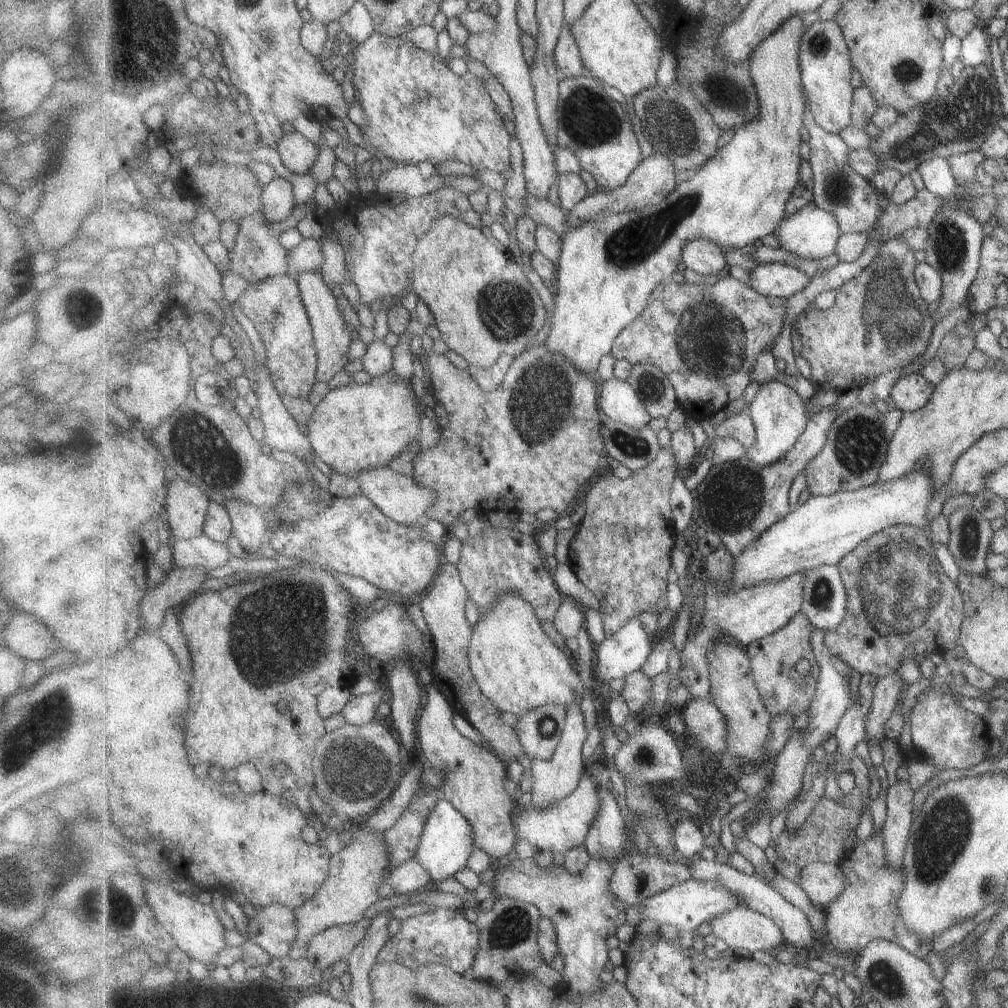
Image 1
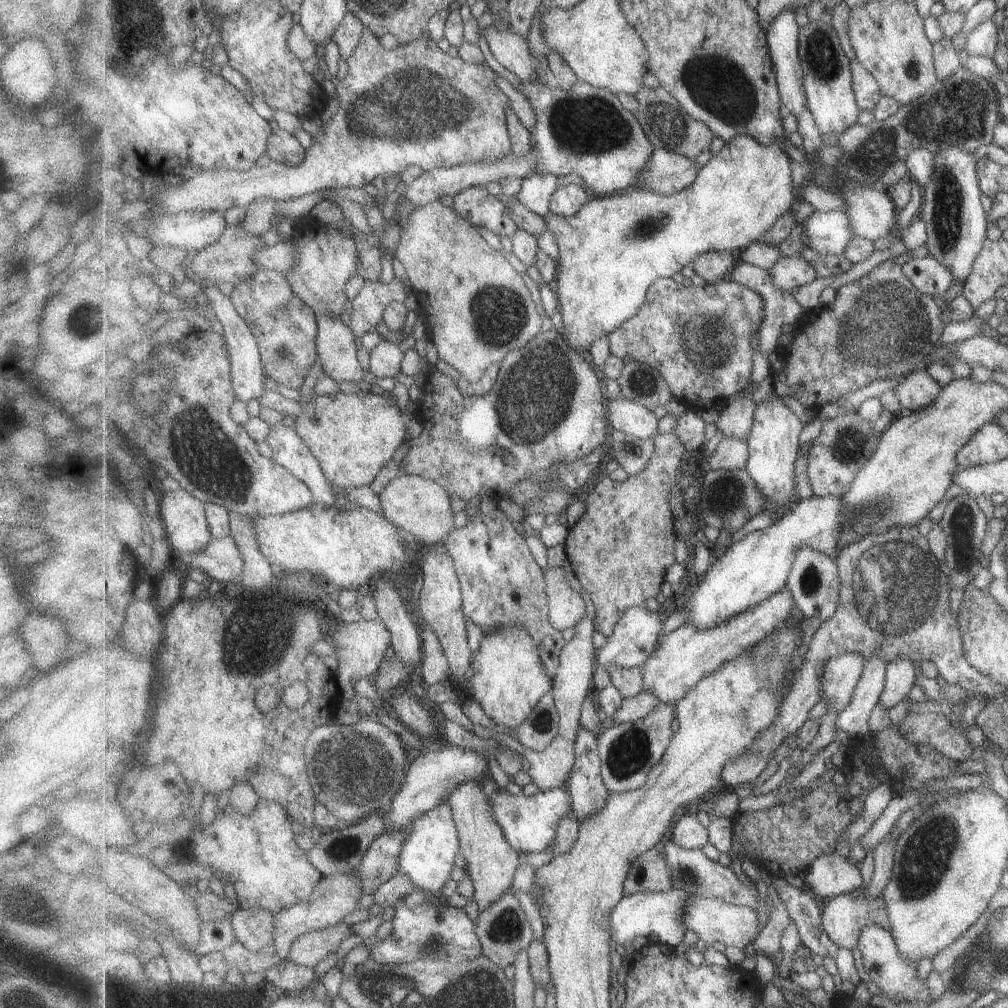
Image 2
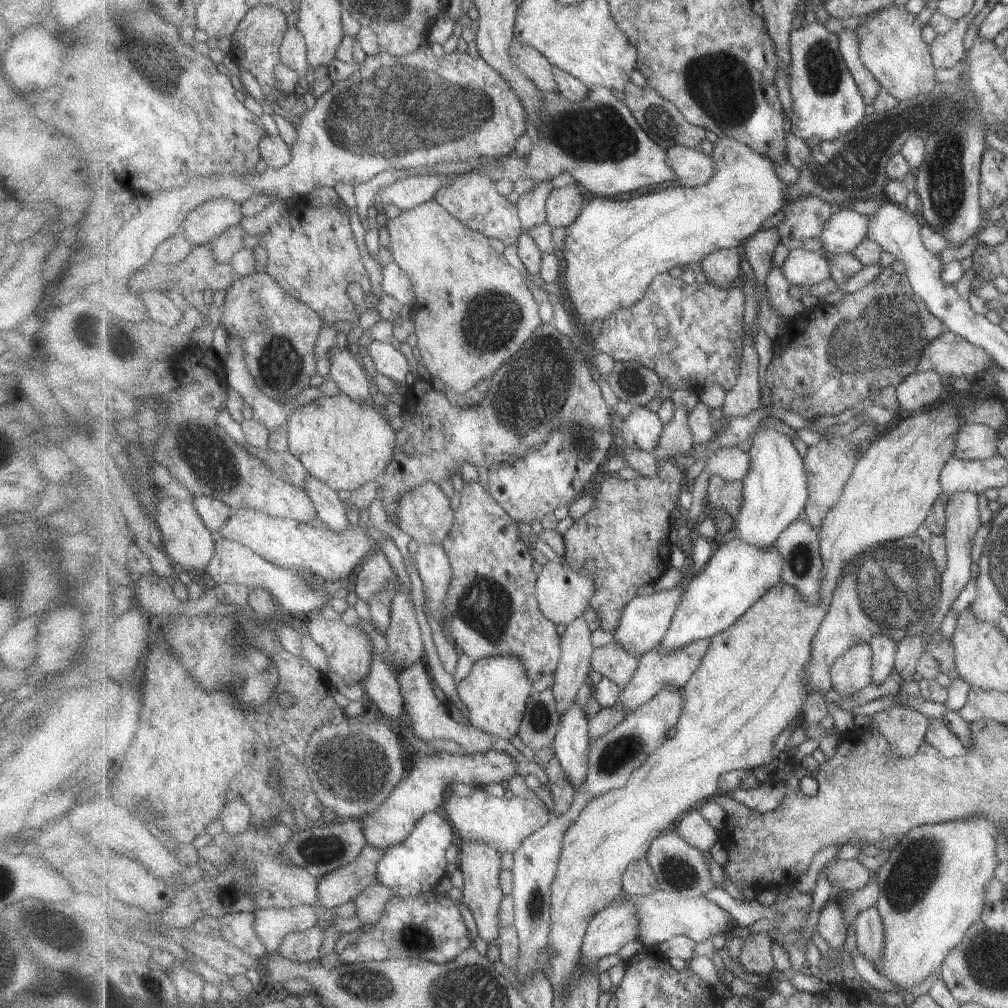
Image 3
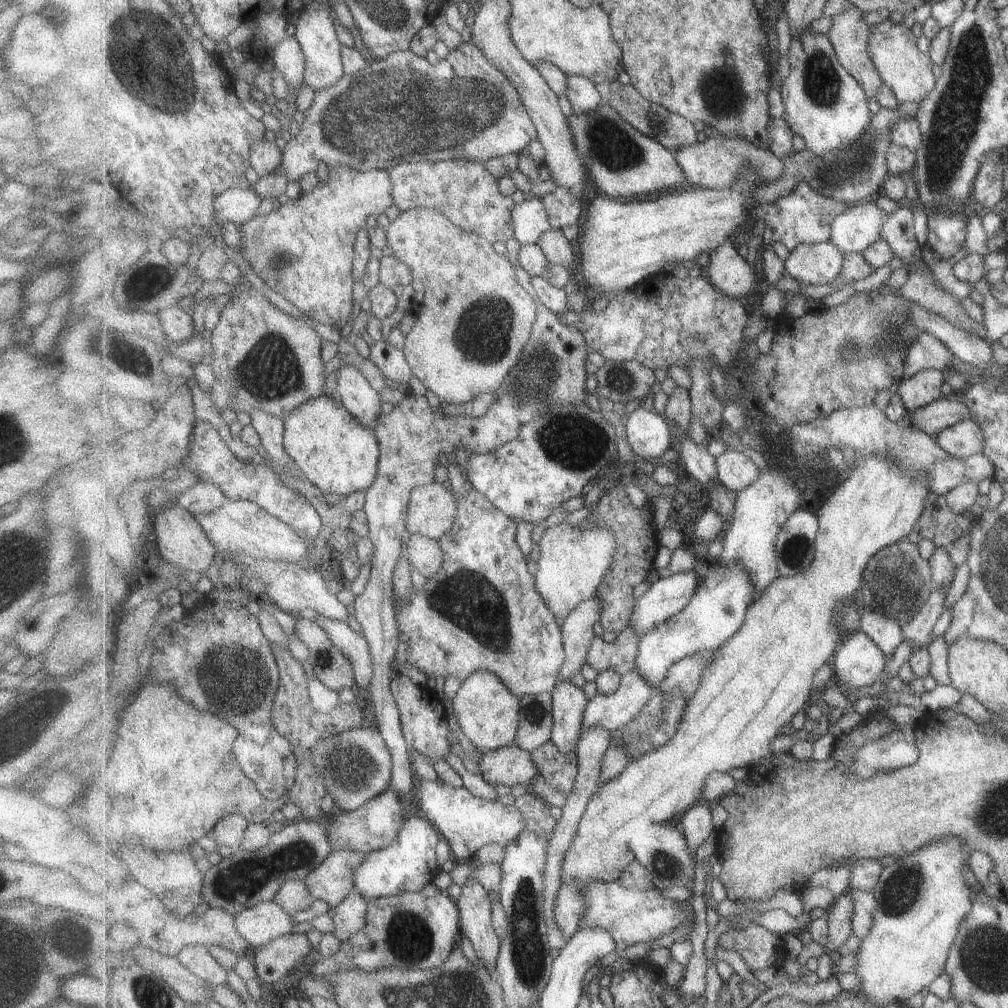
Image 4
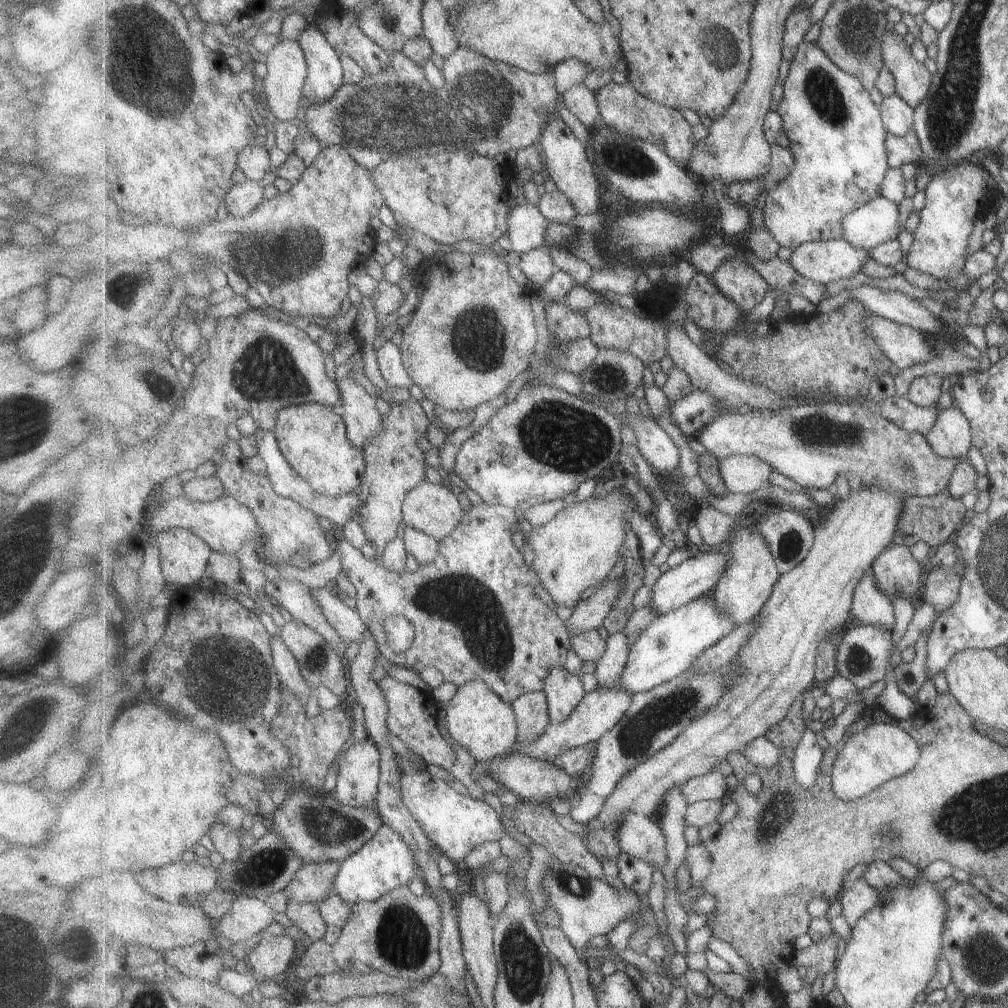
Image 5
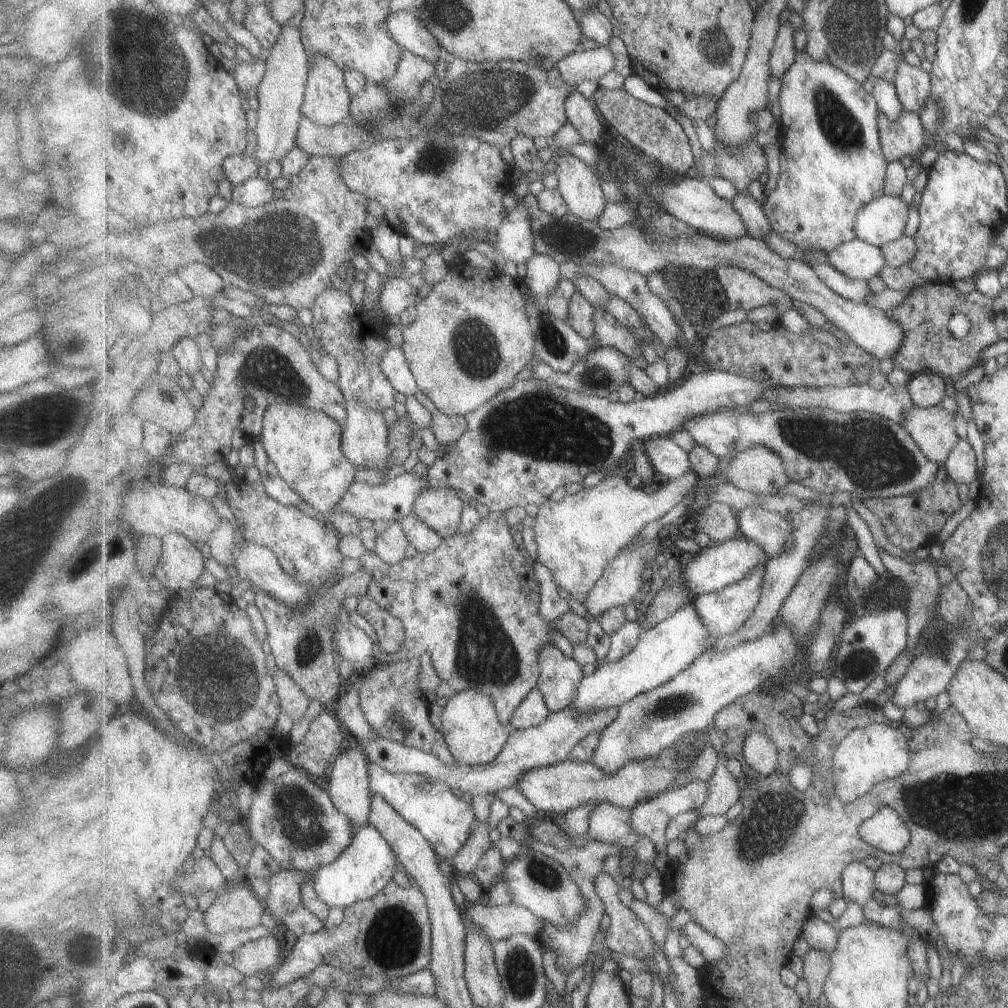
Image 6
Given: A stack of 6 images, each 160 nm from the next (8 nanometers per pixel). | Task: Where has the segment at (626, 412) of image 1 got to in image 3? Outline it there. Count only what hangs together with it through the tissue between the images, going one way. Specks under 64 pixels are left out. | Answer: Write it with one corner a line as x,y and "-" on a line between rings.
635,407
628,415
621,418
620,432
627,445
633,445
653,452
658,445
664,426
657,413
649,408

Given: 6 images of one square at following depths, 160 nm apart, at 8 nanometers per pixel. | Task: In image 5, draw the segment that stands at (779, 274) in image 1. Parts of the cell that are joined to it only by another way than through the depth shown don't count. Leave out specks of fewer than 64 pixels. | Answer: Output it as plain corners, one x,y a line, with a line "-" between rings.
843,238
828,241
807,241
797,247
789,261
803,276
811,280
829,284
839,278
849,278
857,272
862,272
866,260
871,258
870,251
853,246

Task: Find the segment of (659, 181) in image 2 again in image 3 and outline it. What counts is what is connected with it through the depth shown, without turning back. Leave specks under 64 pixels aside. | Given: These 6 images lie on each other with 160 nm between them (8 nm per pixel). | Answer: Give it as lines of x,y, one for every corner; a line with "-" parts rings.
683,145
671,146
665,151
665,162
672,167
673,180
683,187
696,187
711,180
715,172
712,155
703,154
700,149

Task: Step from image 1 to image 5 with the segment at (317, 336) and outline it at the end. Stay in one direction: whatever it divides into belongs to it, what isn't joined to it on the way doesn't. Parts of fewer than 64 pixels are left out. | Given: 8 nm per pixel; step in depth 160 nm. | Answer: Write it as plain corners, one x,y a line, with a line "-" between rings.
346,375
337,380
342,399
335,409
344,418
349,440
363,448
369,439
380,435
384,415
377,410
377,398
371,396
355,378

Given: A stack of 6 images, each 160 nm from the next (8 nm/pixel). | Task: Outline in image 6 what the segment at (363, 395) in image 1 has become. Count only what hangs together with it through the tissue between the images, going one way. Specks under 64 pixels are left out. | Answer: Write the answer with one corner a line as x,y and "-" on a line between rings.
275,403
264,414
264,430
259,436
281,478
289,483
303,502
326,519
332,508
355,483
360,469
344,453
342,424
325,414
297,403

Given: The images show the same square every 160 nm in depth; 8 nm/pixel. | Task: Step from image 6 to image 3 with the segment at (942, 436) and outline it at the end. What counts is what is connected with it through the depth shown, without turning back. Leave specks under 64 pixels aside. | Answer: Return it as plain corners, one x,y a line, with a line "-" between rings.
967,423
956,438
955,456
960,459
991,459
998,454
998,431
981,423

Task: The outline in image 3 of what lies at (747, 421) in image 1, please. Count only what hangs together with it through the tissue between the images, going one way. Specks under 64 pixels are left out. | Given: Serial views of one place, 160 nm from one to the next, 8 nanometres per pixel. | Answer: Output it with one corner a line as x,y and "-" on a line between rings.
747,334
744,342
744,360
741,363
741,376
735,387
727,392
723,412
727,416
747,416
759,410
761,404
761,378
755,335

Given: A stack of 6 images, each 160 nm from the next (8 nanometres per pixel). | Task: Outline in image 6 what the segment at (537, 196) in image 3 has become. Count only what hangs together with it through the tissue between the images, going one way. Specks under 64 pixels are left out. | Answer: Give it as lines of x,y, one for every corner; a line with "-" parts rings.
523,202
517,204
507,215
504,223
490,236
489,242
501,258
509,259
515,264
526,263
535,256
532,216

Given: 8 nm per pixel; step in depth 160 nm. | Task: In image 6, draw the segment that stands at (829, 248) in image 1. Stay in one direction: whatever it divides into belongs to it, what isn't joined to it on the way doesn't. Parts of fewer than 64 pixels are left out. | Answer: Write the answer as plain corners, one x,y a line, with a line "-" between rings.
883,194
862,208
856,216
856,236
882,248
903,236
909,216
909,205
902,197

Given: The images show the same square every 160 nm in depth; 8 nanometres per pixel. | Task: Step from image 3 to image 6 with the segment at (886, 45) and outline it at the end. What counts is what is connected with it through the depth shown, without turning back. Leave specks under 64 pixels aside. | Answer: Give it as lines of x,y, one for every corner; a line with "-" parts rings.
909,48
903,52
894,80
905,111
918,113
932,95
932,76
920,67
920,60

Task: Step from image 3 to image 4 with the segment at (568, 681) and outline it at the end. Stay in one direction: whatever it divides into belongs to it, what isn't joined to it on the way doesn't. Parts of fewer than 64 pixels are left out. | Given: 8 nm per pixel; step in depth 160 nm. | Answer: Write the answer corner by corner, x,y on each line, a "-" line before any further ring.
597,597
581,603
562,623
566,661
560,670
559,680
571,681
588,662
588,652
595,636
595,624
601,618
601,605

